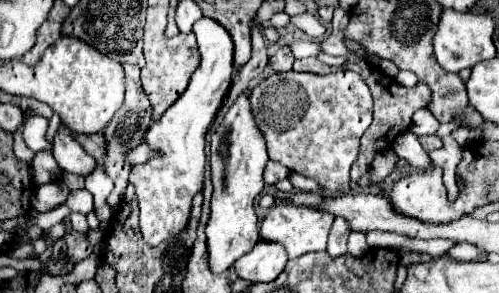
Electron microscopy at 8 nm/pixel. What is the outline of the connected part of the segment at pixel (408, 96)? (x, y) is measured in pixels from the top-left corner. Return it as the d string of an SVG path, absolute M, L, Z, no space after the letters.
M360 61L360 63L346 63L344 69L352 69L356 73L360 73L366 81L366 85L370 87L372 91L372 97L374 97L374 121L370 123L370 127L366 129L366 133L362 135L360 139L360 153L358 153L358 159L354 161L352 165L352 181L358 183L360 177L368 171L368 165L372 161L372 157L382 151L382 149L388 149L392 145L392 137L400 135L402 131L406 131L412 123L412 115L416 109L422 109L422 107L428 107L428 97L432 97L432 91L428 89L428 85L424 83L418 83L416 87L408 89L408 87L402 87L398 83L394 83L393 79L387 75L382 75L378 69L374 69L368 61Z

